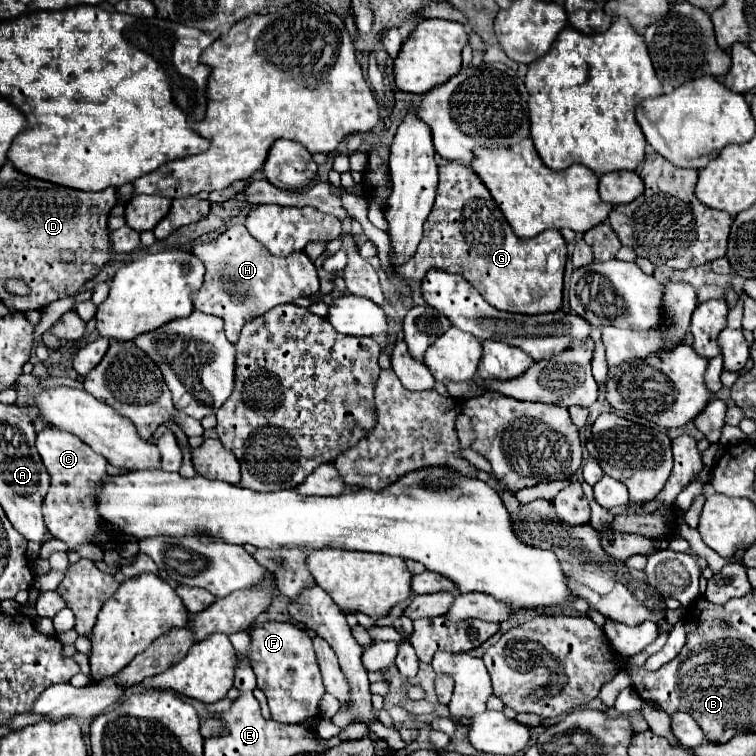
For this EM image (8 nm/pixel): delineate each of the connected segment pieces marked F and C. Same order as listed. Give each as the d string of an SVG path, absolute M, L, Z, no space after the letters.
M262 621L254 629L248 629L248 633L252 639L250 665L258 679L258 689L262 689L268 699L272 719L280 723L300 723L308 717L318 717L318 701L324 685L310 635L292 623L280 621Z
M46 427L38 433L36 449L50 475L50 489L42 503L42 513L48 531L52 533L52 537L64 541L70 551L74 551L78 545L92 543L94 535L104 525L98 513L96 493L102 489L104 479L110 477L106 471L108 461L102 455L94 453L90 445L86 445L76 435L52 427Z

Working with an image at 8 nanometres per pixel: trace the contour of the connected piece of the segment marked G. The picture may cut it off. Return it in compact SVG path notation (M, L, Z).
M448 161L438 167L440 183L434 207L424 223L422 241L414 257L394 271L406 285L422 283L430 269L462 275L490 305L514 313L550 313L562 305L562 277L566 243L558 229L548 229L532 239L514 235L488 187L470 165Z

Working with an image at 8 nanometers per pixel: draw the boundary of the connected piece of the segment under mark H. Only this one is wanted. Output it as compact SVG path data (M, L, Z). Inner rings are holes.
M242 223L232 225L212 243L194 245L192 253L198 255L206 267L204 285L198 293L194 293L194 309L222 317L226 337L232 343L238 341L240 329L246 321L264 315L276 305L292 303L294 299L320 291L316 267L306 253L276 257L260 245Z

